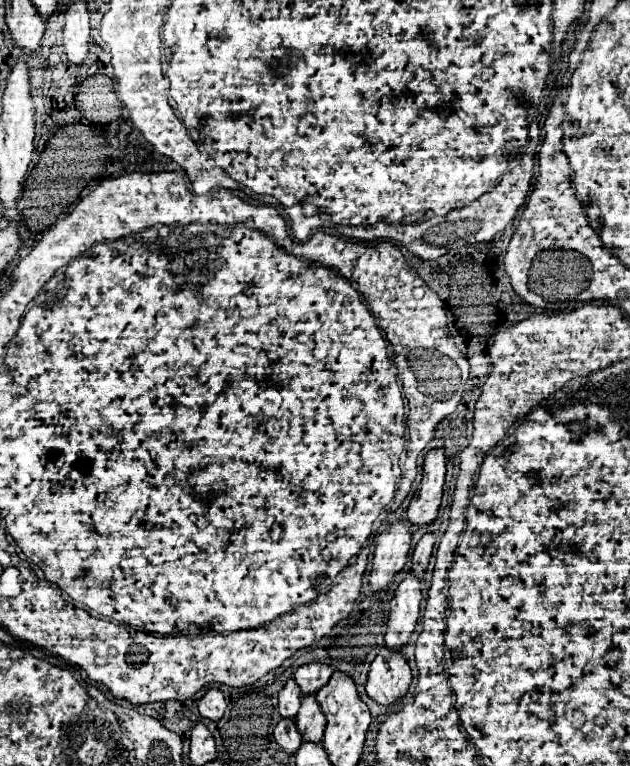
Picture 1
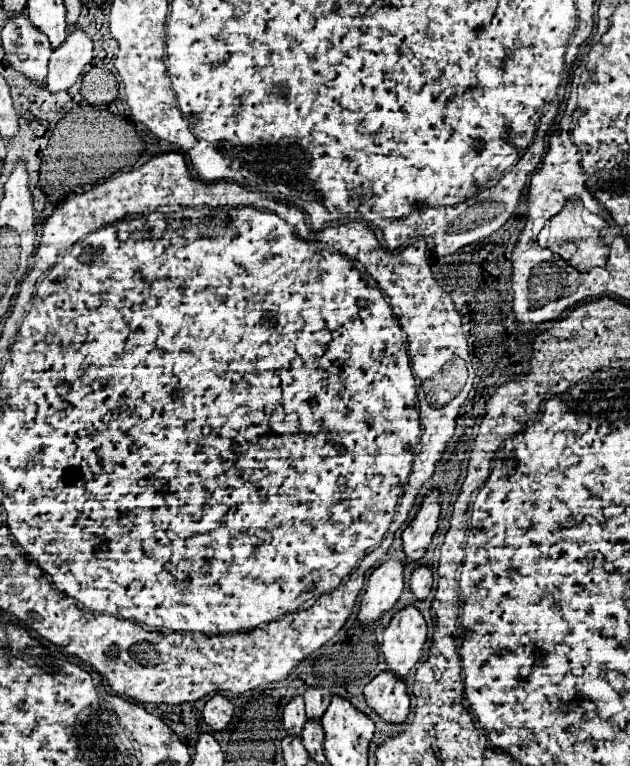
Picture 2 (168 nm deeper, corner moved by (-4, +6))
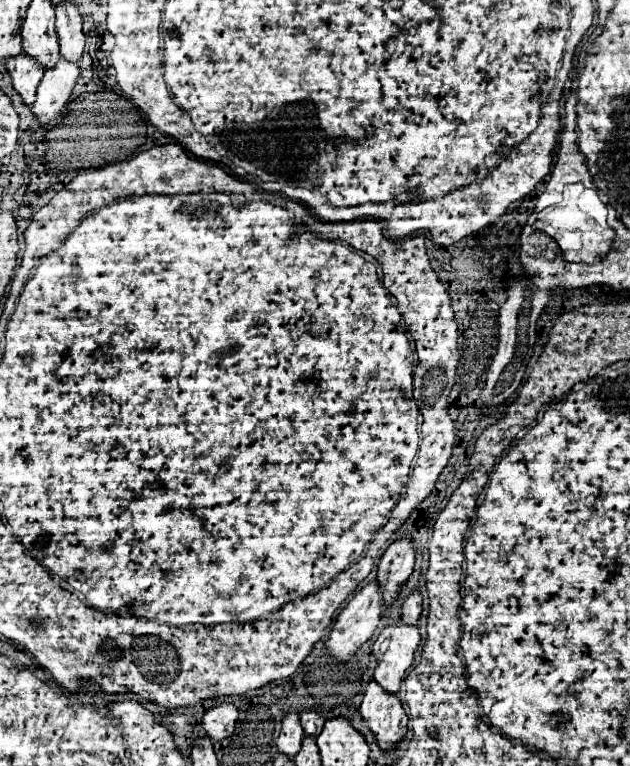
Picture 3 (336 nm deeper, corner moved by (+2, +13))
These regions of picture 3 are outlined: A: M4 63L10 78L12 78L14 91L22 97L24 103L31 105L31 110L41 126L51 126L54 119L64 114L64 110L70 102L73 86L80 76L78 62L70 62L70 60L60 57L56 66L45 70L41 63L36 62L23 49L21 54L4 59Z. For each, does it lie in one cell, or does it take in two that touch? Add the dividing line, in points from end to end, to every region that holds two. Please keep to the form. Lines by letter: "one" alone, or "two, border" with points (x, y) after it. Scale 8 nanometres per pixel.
A: two, border (44, 69), (42, 77), (36, 86), (35, 97), (31, 104)

